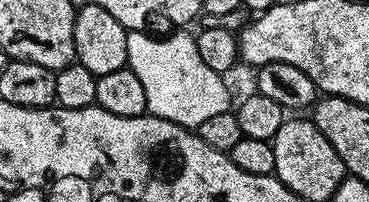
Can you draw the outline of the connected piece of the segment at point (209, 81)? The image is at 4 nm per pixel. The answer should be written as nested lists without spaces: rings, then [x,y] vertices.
[[[185,30],[174,32],[177,32],[174,36],[156,40],[148,36],[148,31],[130,31],[127,38],[127,67],[133,71],[135,78],[139,78],[143,91],[147,93],[148,115],[195,130],[207,122],[207,118],[230,111],[229,88],[225,85],[226,77],[203,62],[196,35],[188,36]]]

